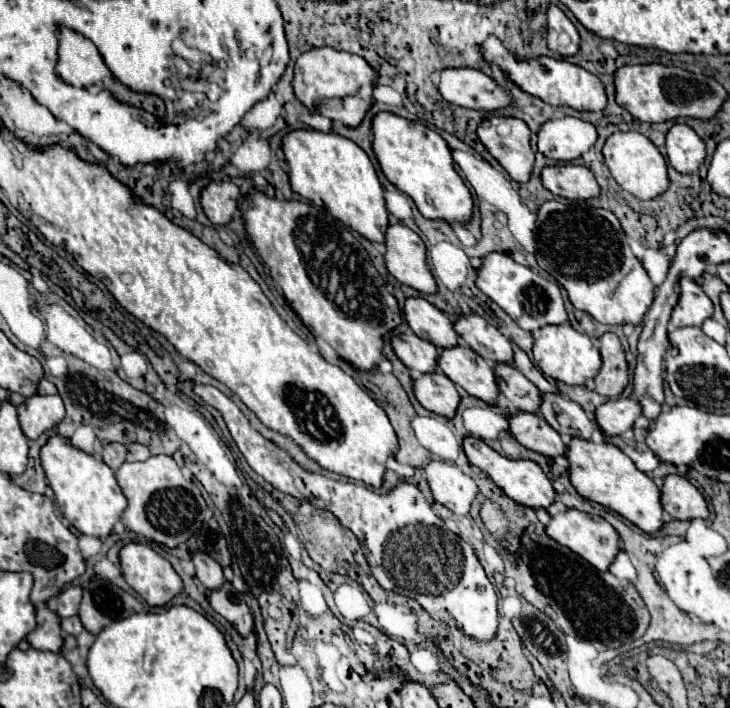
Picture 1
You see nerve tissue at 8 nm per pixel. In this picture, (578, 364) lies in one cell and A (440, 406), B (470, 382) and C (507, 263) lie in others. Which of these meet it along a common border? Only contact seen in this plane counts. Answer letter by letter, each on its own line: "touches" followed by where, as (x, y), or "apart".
A: apart
B: apart
C: touches (551, 324)

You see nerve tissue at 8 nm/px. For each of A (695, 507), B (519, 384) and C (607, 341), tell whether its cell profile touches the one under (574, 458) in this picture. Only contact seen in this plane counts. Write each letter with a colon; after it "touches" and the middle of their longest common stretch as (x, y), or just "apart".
A: touches (660, 500)
B: apart
C: apart

